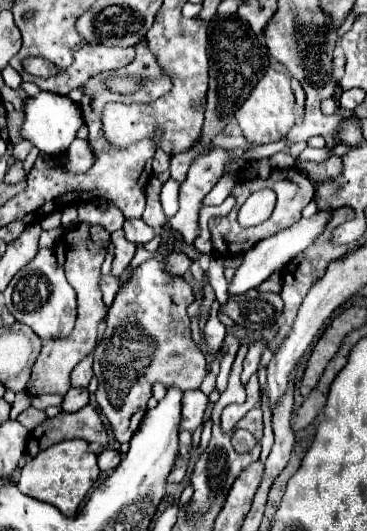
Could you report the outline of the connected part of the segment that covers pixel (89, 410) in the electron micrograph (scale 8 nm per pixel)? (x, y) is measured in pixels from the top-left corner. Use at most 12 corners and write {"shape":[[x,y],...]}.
{"shape":[[59,412],[31,430],[27,452],[71,438],[107,446],[99,412]]}

